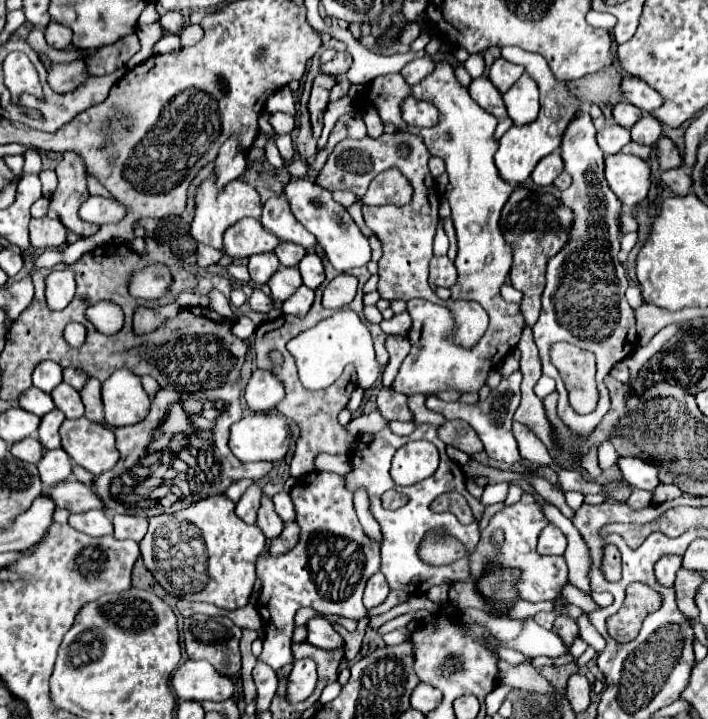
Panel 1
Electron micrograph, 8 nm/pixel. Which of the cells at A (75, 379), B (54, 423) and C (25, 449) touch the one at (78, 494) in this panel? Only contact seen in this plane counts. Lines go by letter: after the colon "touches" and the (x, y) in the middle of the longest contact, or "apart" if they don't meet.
A: apart
B: apart
C: apart

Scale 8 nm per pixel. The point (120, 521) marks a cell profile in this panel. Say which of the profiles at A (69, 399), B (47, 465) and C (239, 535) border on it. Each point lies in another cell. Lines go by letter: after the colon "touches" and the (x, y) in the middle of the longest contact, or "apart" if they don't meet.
A: apart
B: apart
C: touches (146, 531)

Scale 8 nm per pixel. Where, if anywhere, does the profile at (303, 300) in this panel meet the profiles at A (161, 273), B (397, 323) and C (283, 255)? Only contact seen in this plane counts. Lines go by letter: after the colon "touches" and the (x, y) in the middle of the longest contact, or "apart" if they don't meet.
A: apart
B: apart
C: apart

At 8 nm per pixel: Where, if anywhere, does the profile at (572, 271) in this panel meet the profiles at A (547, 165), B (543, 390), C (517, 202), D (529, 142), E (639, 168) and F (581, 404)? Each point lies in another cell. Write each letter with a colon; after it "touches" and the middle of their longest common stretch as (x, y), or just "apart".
A: touches (562, 159)
B: touches (549, 376)
C: touches (553, 256)
D: touches (566, 128)
E: touches (608, 183)
F: touches (562, 379)

